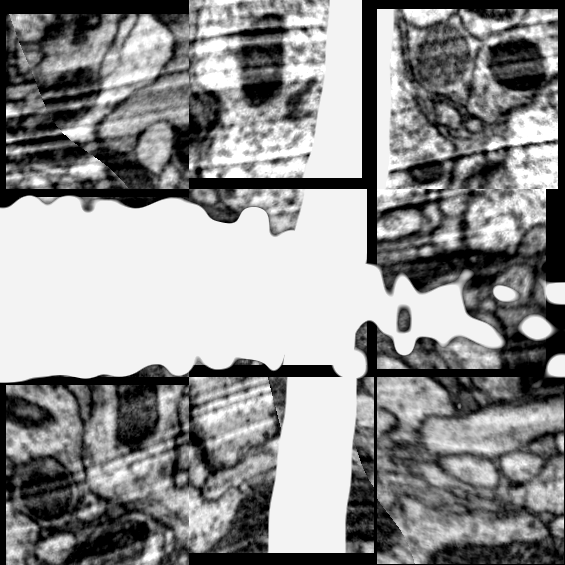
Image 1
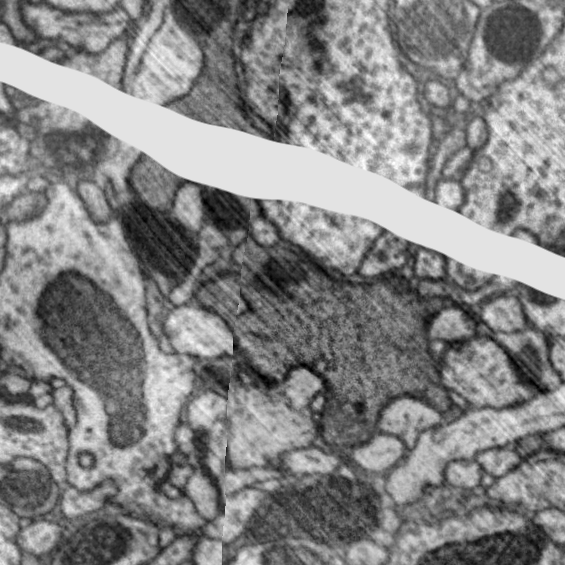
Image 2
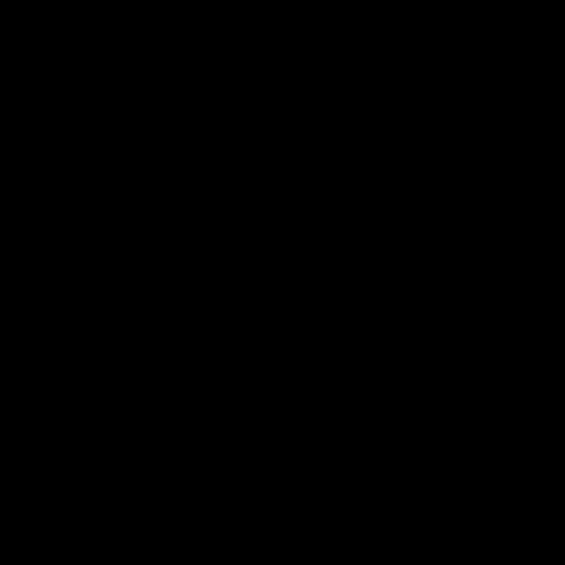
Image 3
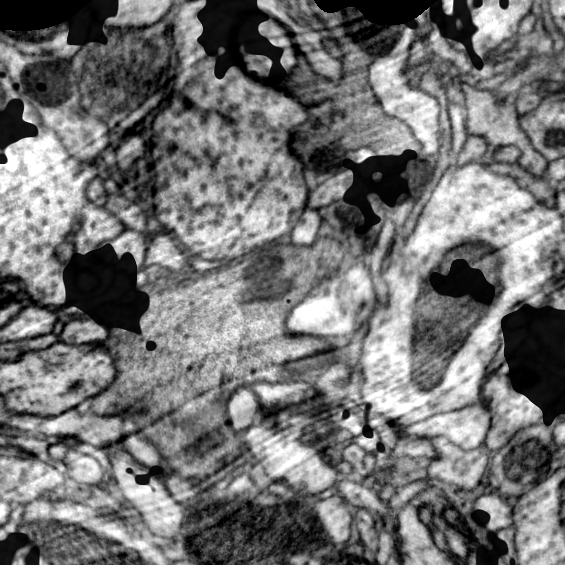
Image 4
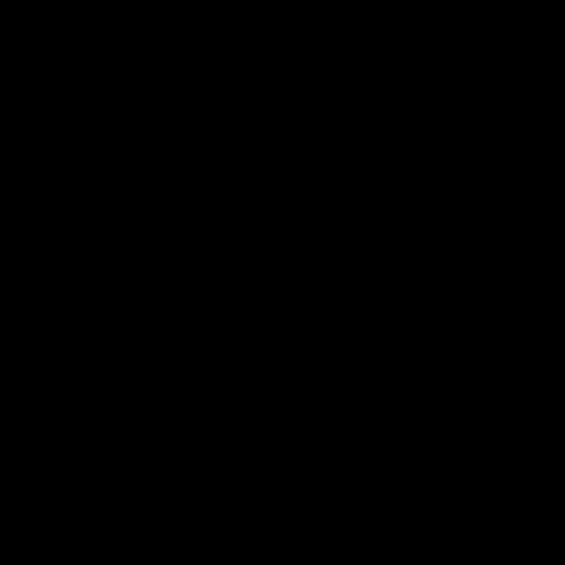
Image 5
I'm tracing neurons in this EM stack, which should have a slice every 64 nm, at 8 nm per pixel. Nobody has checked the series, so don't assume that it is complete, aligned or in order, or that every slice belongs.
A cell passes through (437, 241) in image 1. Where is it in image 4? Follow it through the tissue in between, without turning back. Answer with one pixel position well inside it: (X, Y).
(160, 253)

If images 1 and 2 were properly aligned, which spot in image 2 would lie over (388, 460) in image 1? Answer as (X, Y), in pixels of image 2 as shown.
(387, 487)

